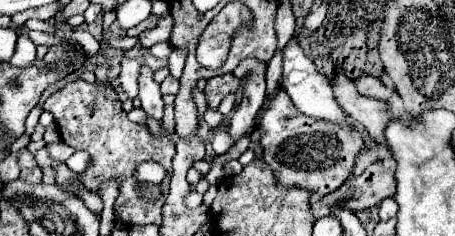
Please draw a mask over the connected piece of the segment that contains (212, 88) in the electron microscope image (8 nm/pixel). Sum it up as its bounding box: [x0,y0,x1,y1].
[205,74,241,108]

